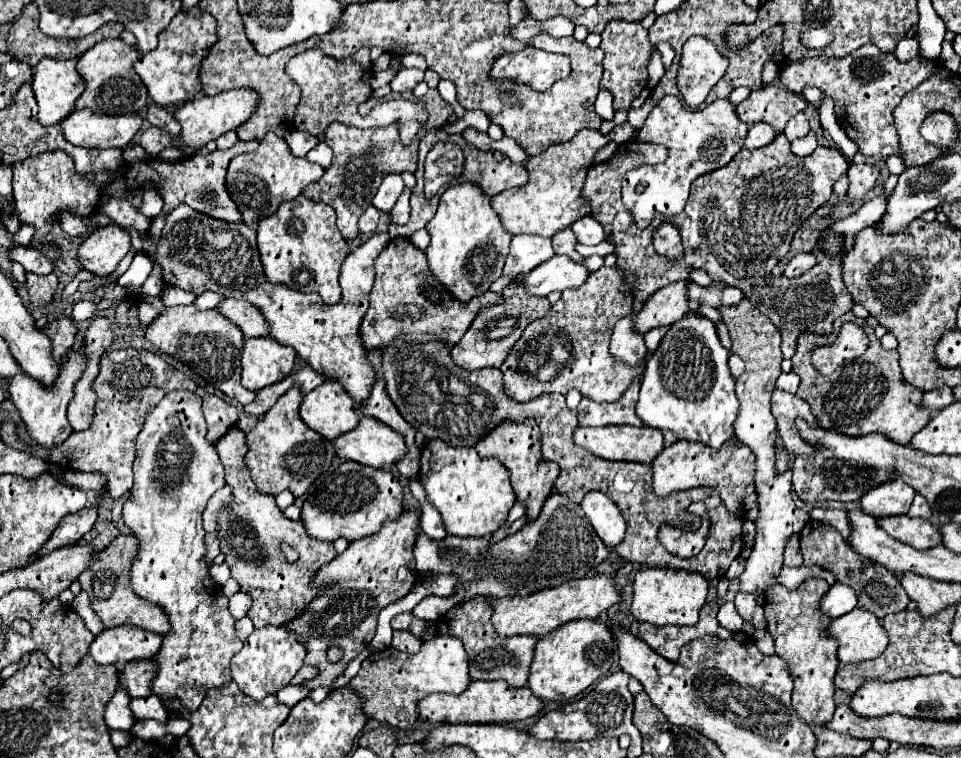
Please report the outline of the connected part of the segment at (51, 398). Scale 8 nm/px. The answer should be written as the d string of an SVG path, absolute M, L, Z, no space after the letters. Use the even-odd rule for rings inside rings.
M73 350L61 362L61 374L59 374L59 380L53 386L53 390L45 390L37 380L25 376L25 372L11 378L11 382L9 382L9 398L15 404L15 408L19 410L19 416L25 422L27 434L31 436L31 440L35 444L41 444L43 448L49 450L49 448L53 448L57 444L63 444L69 438L69 434L73 432L73 428L67 422L67 404L73 398L73 386L81 378L83 368L85 368L83 352Z

